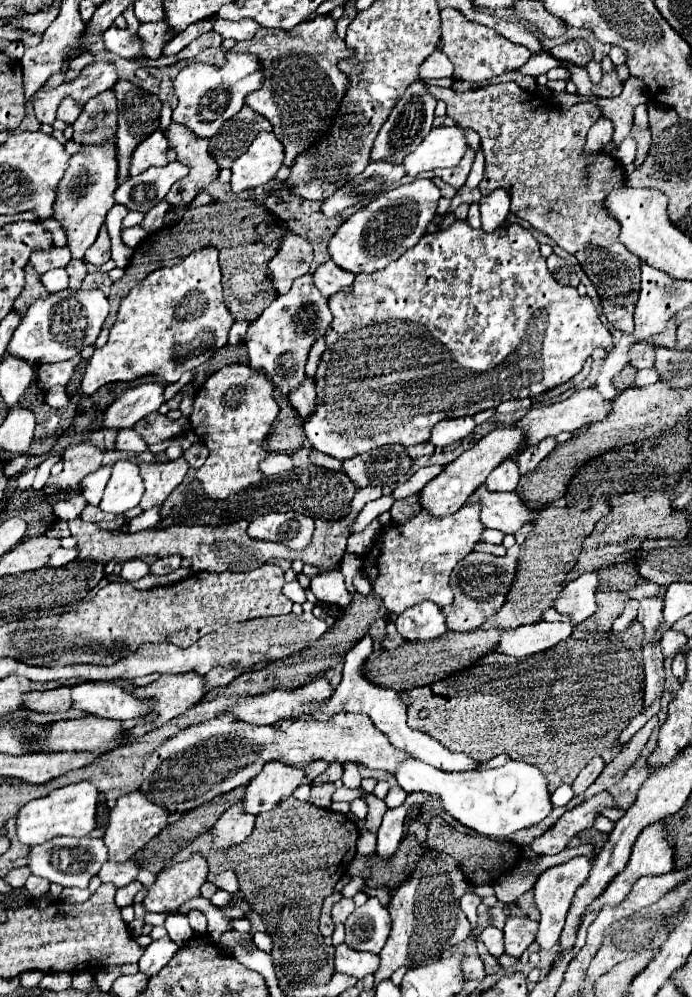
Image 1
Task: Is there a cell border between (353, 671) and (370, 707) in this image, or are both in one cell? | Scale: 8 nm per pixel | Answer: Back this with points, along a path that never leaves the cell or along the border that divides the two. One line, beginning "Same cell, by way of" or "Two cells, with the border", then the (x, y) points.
Same cell, by way of (365, 688)

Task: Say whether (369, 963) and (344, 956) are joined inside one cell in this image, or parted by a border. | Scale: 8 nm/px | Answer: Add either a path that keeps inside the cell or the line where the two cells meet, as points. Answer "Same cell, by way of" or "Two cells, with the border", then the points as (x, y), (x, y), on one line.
Same cell, by way of (355, 963)

